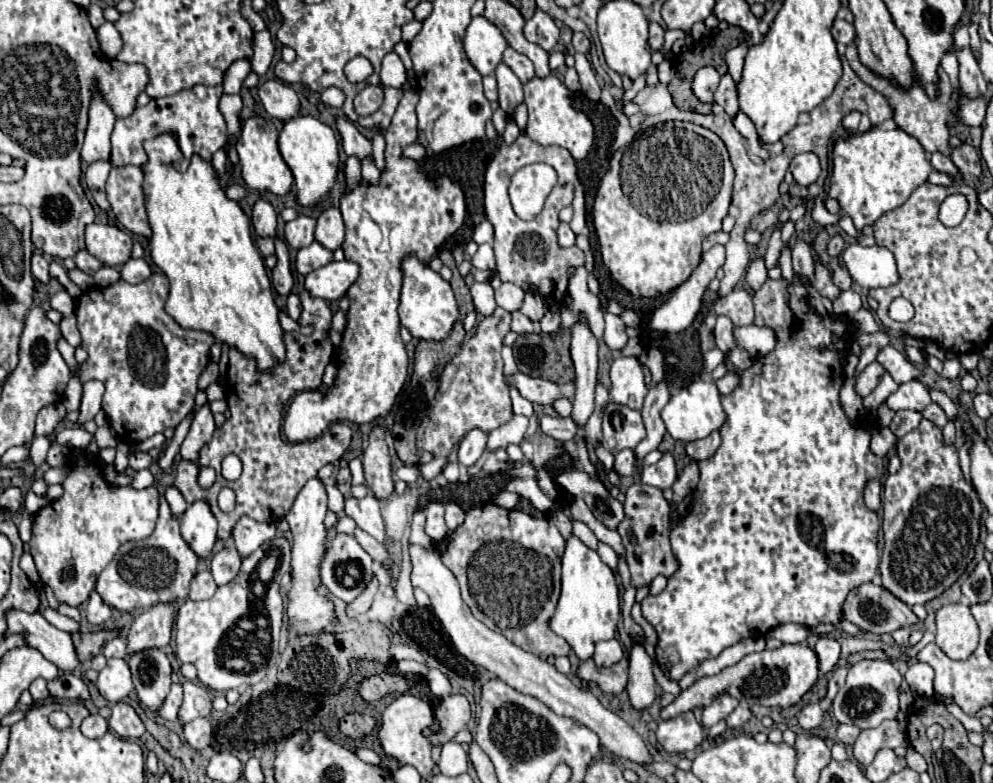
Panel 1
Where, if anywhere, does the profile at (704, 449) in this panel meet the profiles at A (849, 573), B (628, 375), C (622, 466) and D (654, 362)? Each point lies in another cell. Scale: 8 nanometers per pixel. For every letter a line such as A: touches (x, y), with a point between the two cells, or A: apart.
A: touches (716, 448)
B: apart
C: apart
D: apart

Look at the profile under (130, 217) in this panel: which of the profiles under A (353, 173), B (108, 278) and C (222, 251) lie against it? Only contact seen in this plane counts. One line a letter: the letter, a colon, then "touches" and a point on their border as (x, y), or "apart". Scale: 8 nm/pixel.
A: apart
B: apart
C: touches (144, 202)

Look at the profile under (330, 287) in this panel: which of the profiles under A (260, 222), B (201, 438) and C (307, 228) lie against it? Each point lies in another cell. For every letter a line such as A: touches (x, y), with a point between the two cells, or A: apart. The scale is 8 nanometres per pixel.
A: apart
B: apart
C: apart

